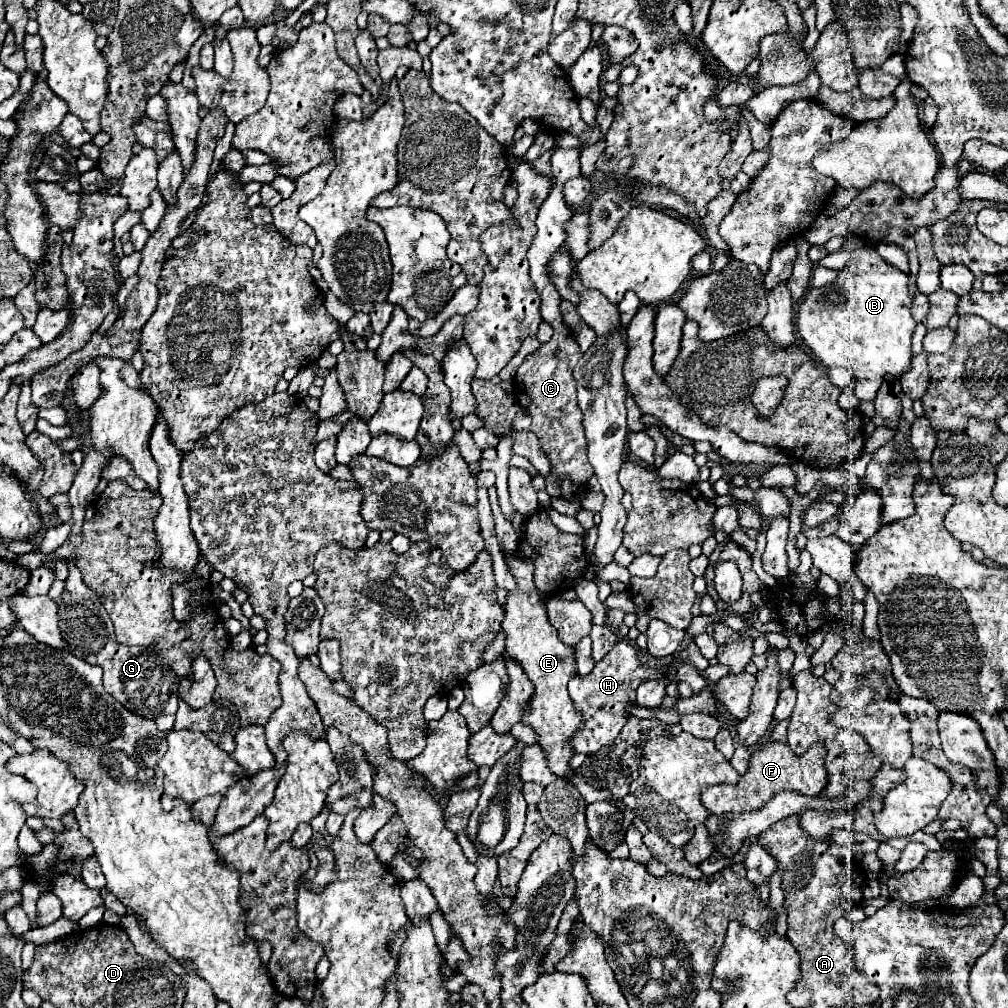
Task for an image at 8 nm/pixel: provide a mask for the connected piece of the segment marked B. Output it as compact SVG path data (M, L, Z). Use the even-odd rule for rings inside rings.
M859 248L833 284L807 290L795 308L805 344L825 366L843 366L855 374L859 400L873 400L887 374L899 376L911 360L915 320L909 312L909 276L885 262L873 248Z

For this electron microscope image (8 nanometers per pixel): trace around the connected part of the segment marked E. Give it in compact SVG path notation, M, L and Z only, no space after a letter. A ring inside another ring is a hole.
M509 554L507 566L519 586L519 590L515 594L507 596L507 604L505 604L503 630L507 634L507 654L513 656L521 664L521 668L525 670L525 674L529 676L529 680L533 682L533 688L535 688L521 722L535 730L539 746L543 748L543 752L547 756L549 768L557 776L571 776L573 770L569 768L567 762L573 756L573 750L569 746L565 746L565 742L571 738L571 732L581 728L579 714L575 712L573 702L567 692L567 682L571 680L571 676L577 674L575 660L573 660L573 648L565 646L559 640L557 630L547 620L543 596L533 586L531 562L523 562L515 554Z

